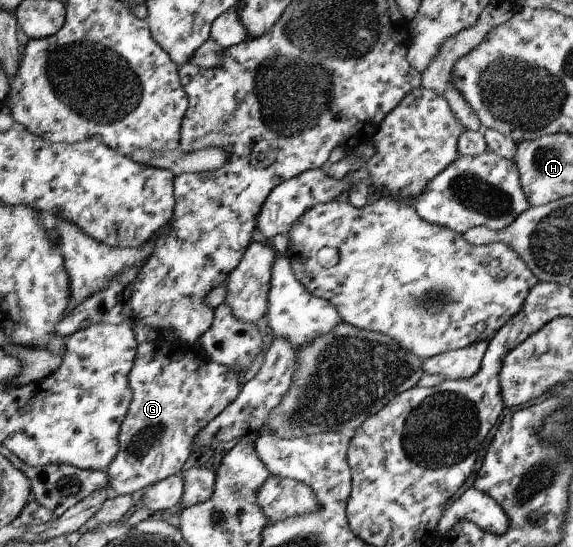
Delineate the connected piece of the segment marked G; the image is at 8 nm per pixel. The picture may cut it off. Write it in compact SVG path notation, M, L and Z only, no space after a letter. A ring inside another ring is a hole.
M159 338L152 343L138 343L138 350L135 351L135 362L130 370L130 374L127 376L127 383L131 388L131 402L127 408L127 414L119 428L119 452L116 454L112 464L110 464L106 470L107 476L110 477L110 486L114 495L137 495L144 489L150 487L154 483L158 483L160 479L166 479L170 475L176 475L176 472L182 468L182 464L186 462L186 458L190 456L193 450L196 448L193 446L192 439L194 435L210 422L215 416L218 416L238 394L238 382L236 382L236 376L230 372L224 365L219 365L214 361L210 361L206 358L206 355L196 344L186 345L180 344L175 339L163 339Z

